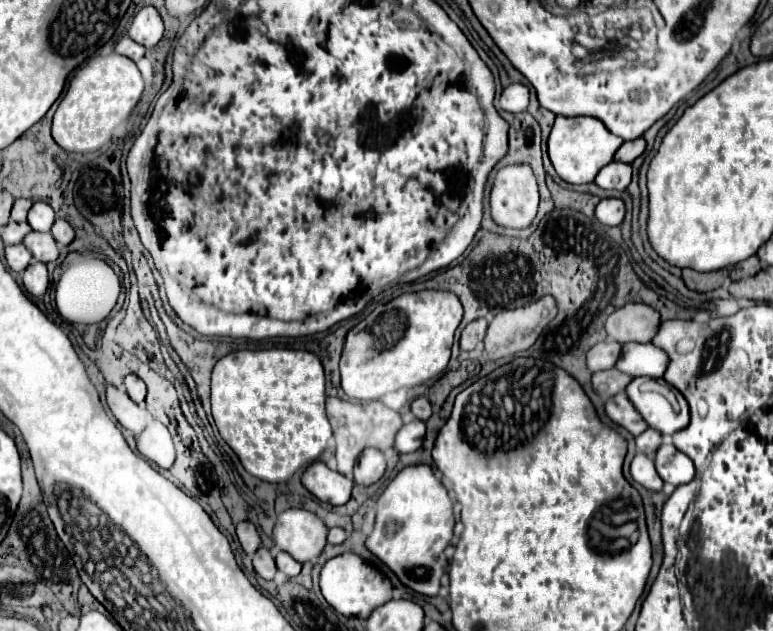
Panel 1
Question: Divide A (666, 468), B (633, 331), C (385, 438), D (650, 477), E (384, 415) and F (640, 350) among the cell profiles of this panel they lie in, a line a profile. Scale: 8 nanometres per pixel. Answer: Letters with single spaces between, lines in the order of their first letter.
A
B
C E
D
F

